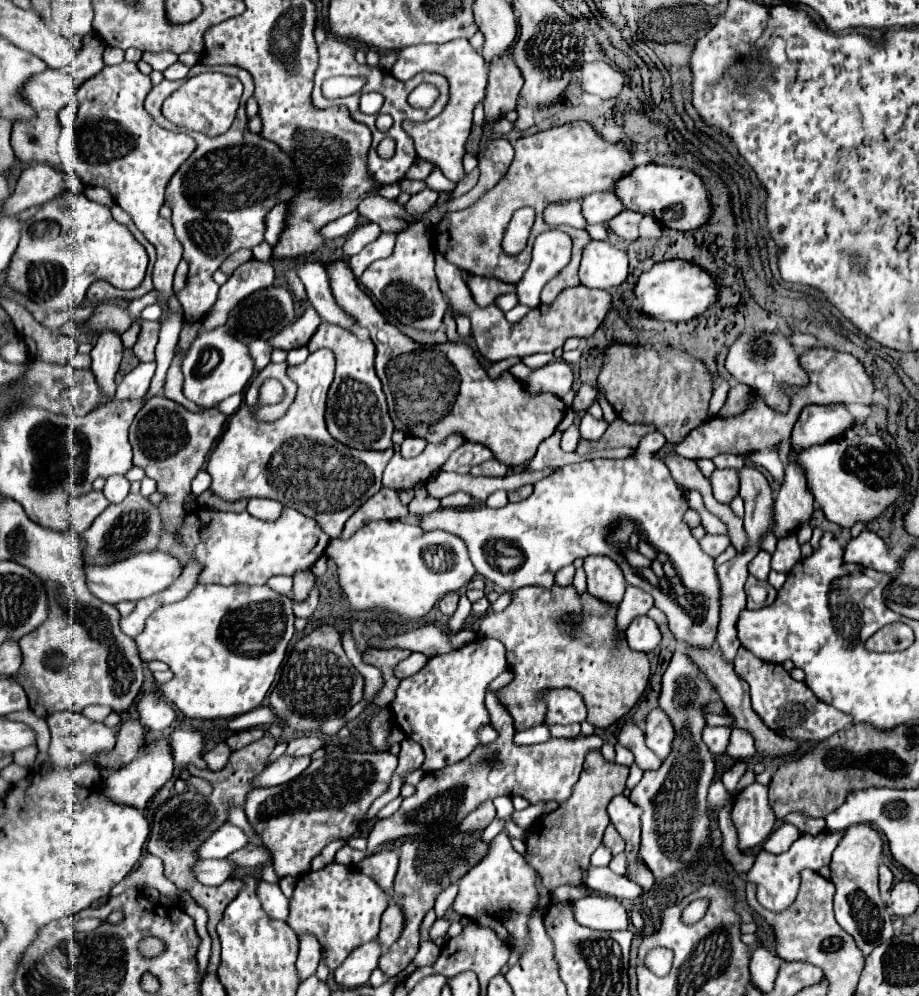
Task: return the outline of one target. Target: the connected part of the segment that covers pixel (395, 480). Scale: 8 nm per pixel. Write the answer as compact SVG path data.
M452 434L452 436L448 436L448 440L444 440L440 444L428 444L426 450L414 458L400 456L400 446L396 444L394 456L384 470L382 484L396 492L414 490L416 486L422 486L432 476L442 472L444 460L448 460L448 456L456 448L460 448L460 444L466 444L466 440L462 436Z

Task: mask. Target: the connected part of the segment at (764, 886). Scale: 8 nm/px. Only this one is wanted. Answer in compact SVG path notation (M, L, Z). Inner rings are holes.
M822 830L816 836L802 834L790 846L790 850L786 850L782 854L770 854L766 850L760 850L756 854L756 862L754 862L752 870L748 872L748 880L758 884L758 902L772 912L782 912L782 910L790 908L798 896L798 890L800 890L800 872L806 868L820 870L822 866L828 866L832 852L834 852L842 834L844 832L832 832L832 830Z

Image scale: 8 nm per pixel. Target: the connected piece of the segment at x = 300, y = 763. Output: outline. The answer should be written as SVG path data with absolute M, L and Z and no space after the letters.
M280 756L278 760L274 760L258 778L256 778L256 786L280 786L286 784L288 780L294 780L298 774L302 774L310 764L310 756Z

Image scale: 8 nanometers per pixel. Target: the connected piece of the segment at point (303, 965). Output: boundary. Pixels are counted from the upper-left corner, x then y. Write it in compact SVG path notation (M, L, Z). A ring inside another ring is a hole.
M300 934L300 956L298 956L298 972L302 980L306 980L310 974L316 972L320 960L320 946L314 934Z

